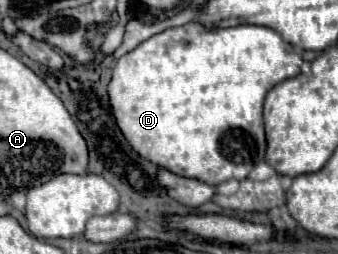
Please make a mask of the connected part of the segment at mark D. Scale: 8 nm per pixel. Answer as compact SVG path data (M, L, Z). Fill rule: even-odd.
M189 22L149 38L119 58L107 92L117 126L139 156L177 176L219 186L231 178L245 180L253 166L263 162L267 148L261 114L265 94L277 82L297 76L301 64L295 48L267 26L205 28L199 22Z

